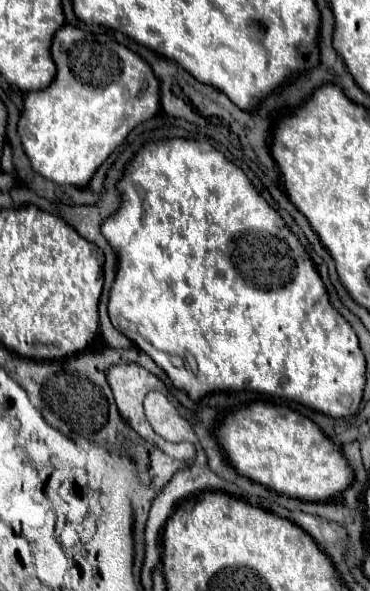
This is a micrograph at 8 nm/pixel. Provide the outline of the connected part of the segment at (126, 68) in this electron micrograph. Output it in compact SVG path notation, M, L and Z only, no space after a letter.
M63 25L51 43L51 57L57 67L53 83L39 91L29 91L23 99L23 113L17 125L21 145L33 169L59 185L85 187L97 167L115 151L133 127L151 119L159 111L159 83L151 67L133 51L105 35L93 35L73 25Z

